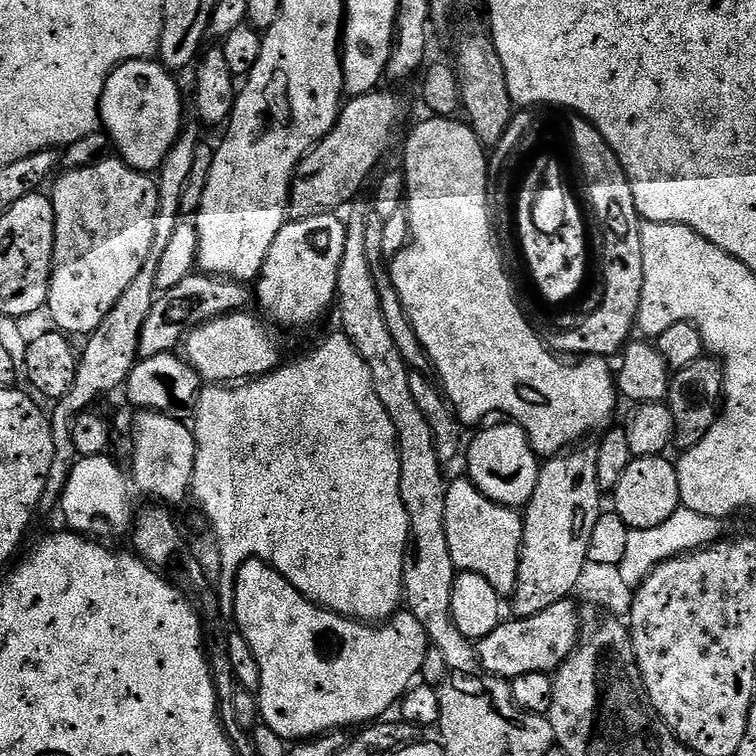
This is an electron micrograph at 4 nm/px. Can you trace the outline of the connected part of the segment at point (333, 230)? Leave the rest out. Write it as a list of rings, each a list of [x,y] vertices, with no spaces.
[[[323,212],[321,216],[292,220],[285,223],[283,230],[274,238],[274,246],[270,246],[270,254],[254,284],[258,304],[260,300],[259,311],[273,325],[304,328],[307,324],[318,323],[327,314],[328,307],[333,307],[348,233],[345,221],[338,217],[331,212]]]

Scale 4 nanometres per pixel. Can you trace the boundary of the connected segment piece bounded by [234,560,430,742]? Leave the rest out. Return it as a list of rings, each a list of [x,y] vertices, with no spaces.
[[[247,560],[242,567],[236,569],[234,579],[236,579],[236,624],[240,627],[237,629],[239,635],[244,636],[246,642],[250,642],[250,650],[254,650],[254,658],[258,658],[260,667],[258,712],[263,723],[268,724],[269,728],[280,735],[284,741],[299,742],[314,736],[323,736],[333,730],[348,730],[351,724],[364,726],[369,722],[379,721],[383,717],[380,716],[383,712],[388,712],[391,708],[393,711],[399,705],[404,693],[412,687],[414,678],[419,677],[430,641],[426,630],[422,630],[422,622],[408,618],[405,611],[397,611],[395,616],[375,626],[368,622],[353,620],[350,616],[339,616],[337,612],[330,612],[307,600],[282,573],[274,571],[271,566],[263,564],[260,560]]]

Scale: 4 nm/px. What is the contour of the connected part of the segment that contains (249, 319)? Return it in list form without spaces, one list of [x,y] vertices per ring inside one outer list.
[[[247,311],[232,312],[188,333],[182,345],[182,355],[200,375],[201,381],[212,386],[228,386],[233,382],[254,380],[281,367],[280,344],[272,337],[273,329],[259,315],[248,315]]]

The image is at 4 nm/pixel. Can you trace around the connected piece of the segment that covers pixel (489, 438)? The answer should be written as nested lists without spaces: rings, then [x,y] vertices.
[[[500,422],[493,428],[481,427],[472,445],[467,445],[468,472],[467,479],[476,485],[476,489],[494,502],[505,504],[508,508],[523,509],[534,494],[534,486],[538,486],[538,474],[541,461],[538,459],[528,436],[518,425],[511,422]]]

